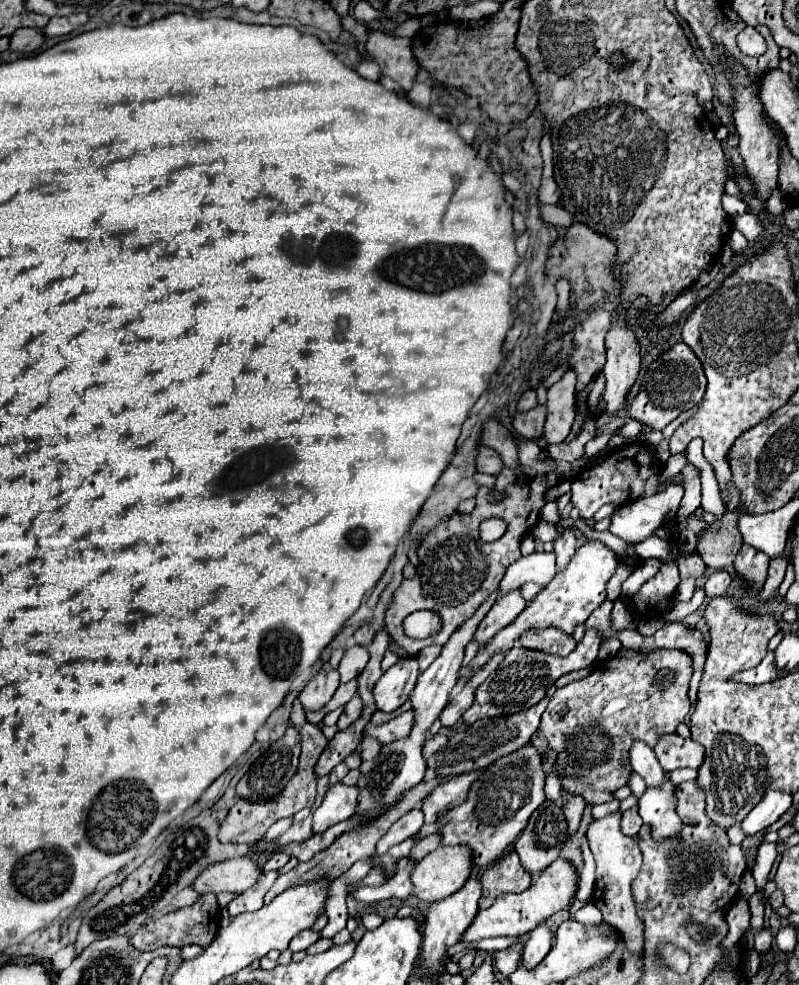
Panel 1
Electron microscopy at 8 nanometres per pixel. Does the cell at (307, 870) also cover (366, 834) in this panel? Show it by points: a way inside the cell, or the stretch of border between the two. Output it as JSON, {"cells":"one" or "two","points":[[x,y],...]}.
{"cells":"one","points":[[332,849]]}

